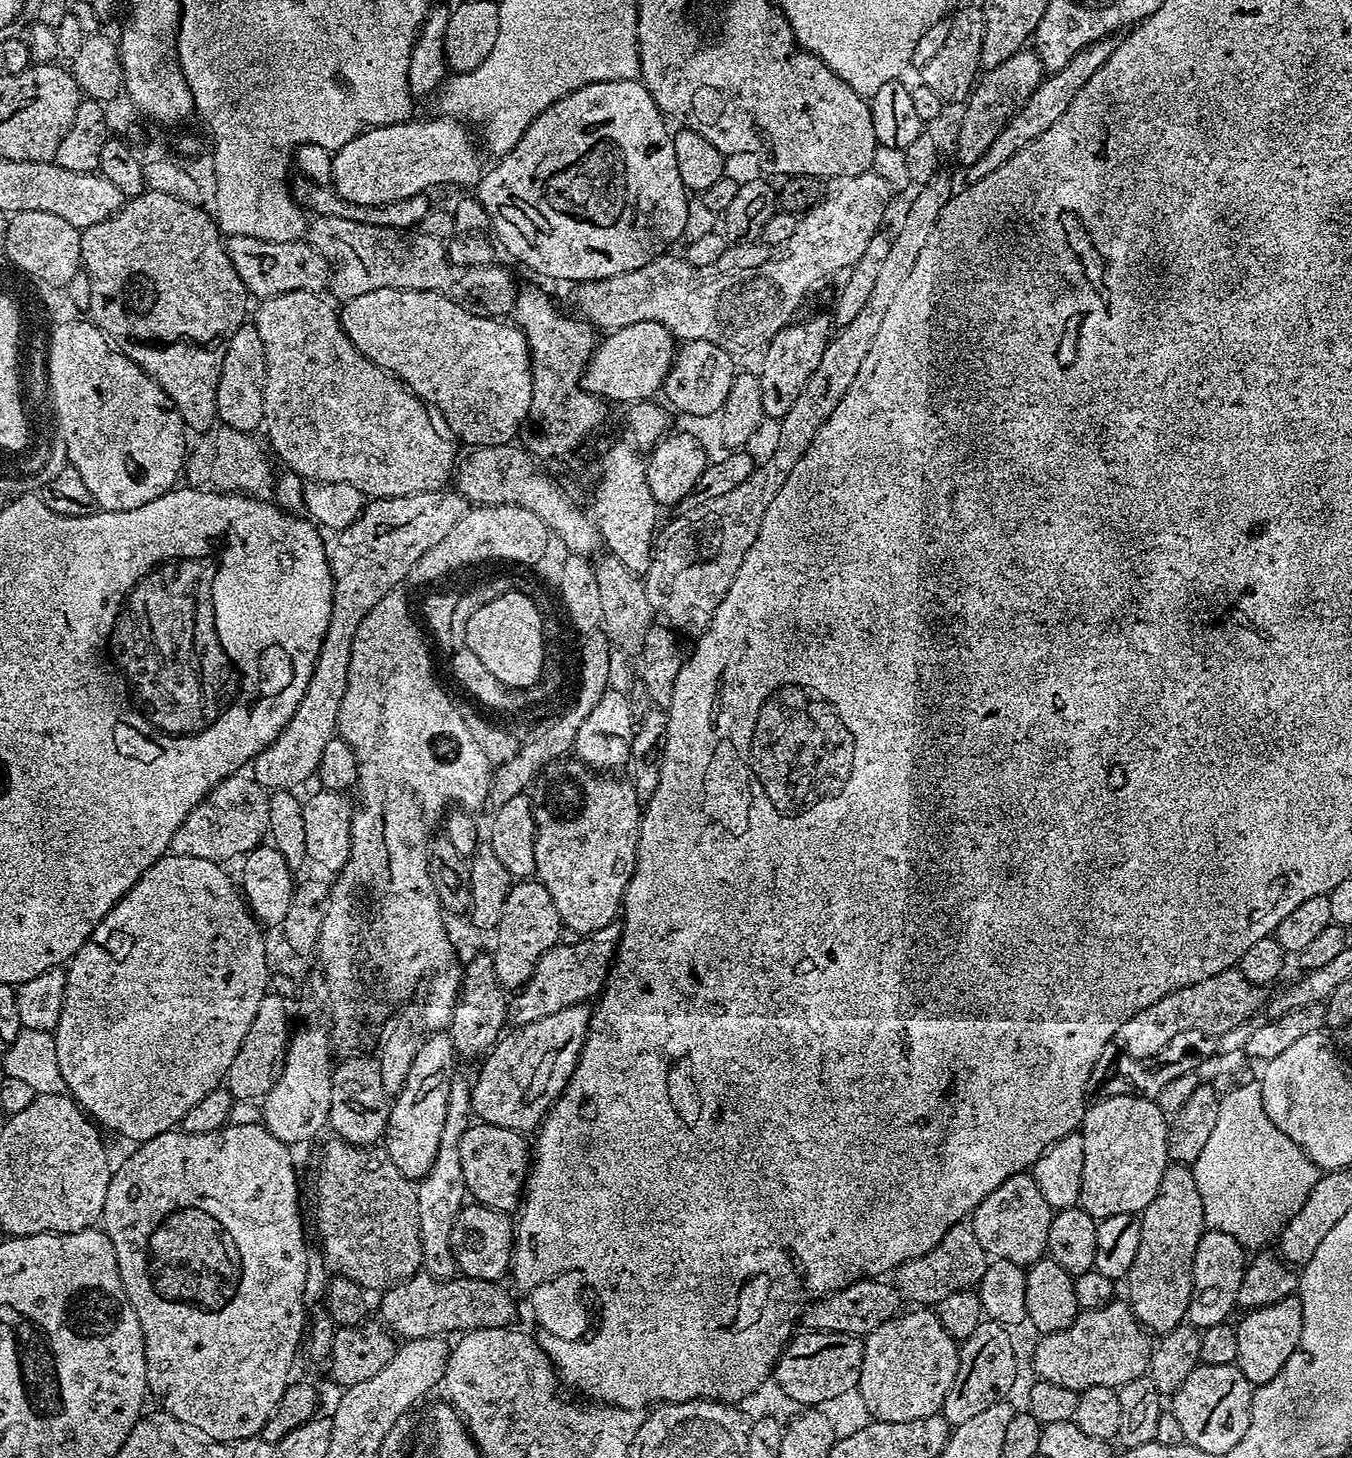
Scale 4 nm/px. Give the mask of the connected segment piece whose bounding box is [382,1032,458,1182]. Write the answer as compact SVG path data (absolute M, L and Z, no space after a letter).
M444 1032L433 1033L426 1044L416 1049L410 1066L409 1077L401 1092L391 1101L388 1110L388 1125L382 1137L386 1155L394 1166L410 1181L420 1182L431 1170L442 1139L442 1128L446 1123L447 1098L451 1078L457 1067L458 1050L452 1045L452 1037Z

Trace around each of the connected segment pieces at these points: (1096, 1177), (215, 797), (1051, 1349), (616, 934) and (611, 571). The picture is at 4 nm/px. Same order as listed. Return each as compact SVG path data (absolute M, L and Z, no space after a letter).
M1115 1094L1089 1107L1082 1121L1086 1158L1082 1162L1082 1190L1079 1207L1085 1208L1098 1222L1114 1214L1140 1214L1156 1196L1162 1174L1168 1167L1168 1129L1170 1120L1155 1099L1143 1100L1137 1094Z
M250 774L228 776L220 784L215 784L209 790L207 796L196 803L194 810L190 810L190 814L186 814L182 826L178 826L178 830L172 839L171 855L185 856L186 858L206 858L217 862L232 860L235 856L237 858L247 856L268 836L268 823L270 822L269 795L269 789L263 788Z
M1117 1298L1104 1308L1089 1308L1081 1311L1066 1330L1050 1332L1039 1337L1036 1353L1032 1356L1032 1368L1039 1379L1059 1388L1069 1388L1077 1394L1085 1392L1090 1386L1110 1386L1119 1390L1126 1382L1137 1380L1145 1375L1153 1363L1153 1337L1142 1327L1133 1312L1132 1305Z
M613 922L602 930L584 934L574 945L555 944L542 956L524 987L511 997L511 1023L519 1026L538 1022L538 1018L556 1014L566 1006L591 1001L603 989L610 975L616 959L616 947L620 944L620 930L621 925Z
M602 552L602 555L596 560L593 559L592 565L602 601L602 628L608 636L609 643L624 655L639 655L643 648L646 632L654 620L654 613L646 598L641 577L628 570L615 553Z

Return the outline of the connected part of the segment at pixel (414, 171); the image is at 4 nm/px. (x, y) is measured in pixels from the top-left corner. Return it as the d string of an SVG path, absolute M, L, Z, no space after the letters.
M452 118L416 119L369 128L333 152L330 184L335 193L348 203L382 206L427 193L431 184L475 185L482 175L482 167L471 138L464 133L465 125Z

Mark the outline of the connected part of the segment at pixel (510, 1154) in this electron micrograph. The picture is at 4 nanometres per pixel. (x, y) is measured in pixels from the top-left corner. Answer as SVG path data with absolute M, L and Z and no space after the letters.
M472 1122L461 1140L462 1174L467 1195L495 1212L512 1214L519 1209L530 1175L530 1144L514 1128Z

